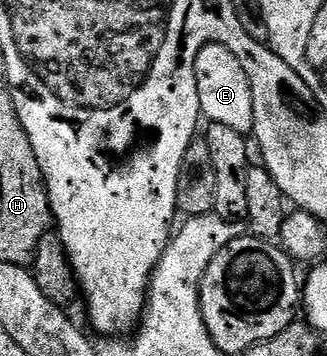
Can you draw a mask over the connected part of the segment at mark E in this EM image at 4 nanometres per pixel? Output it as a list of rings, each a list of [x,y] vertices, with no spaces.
[[[208,44],[200,51],[198,58],[194,62],[194,74],[198,78],[198,102],[200,103],[203,119],[214,124],[230,126],[230,130],[238,130],[245,134],[251,133],[251,128],[253,131],[258,120],[258,108],[254,103],[252,87],[246,78],[243,60],[234,58],[234,54],[230,54],[230,50],[226,50],[226,46]]]

